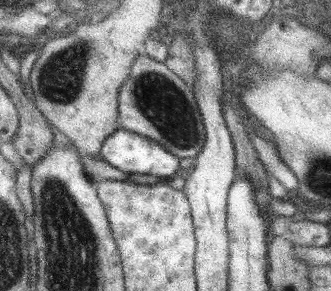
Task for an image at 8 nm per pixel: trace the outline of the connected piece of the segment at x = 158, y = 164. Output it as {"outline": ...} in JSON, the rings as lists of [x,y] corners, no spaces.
{"outline":[[[119,127],[103,140],[99,158],[124,173],[146,173],[167,180],[178,169],[178,157],[164,147]]]}

